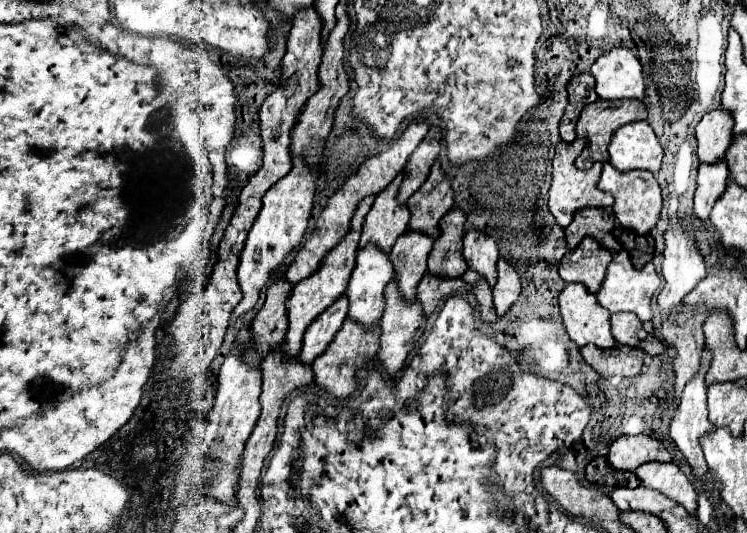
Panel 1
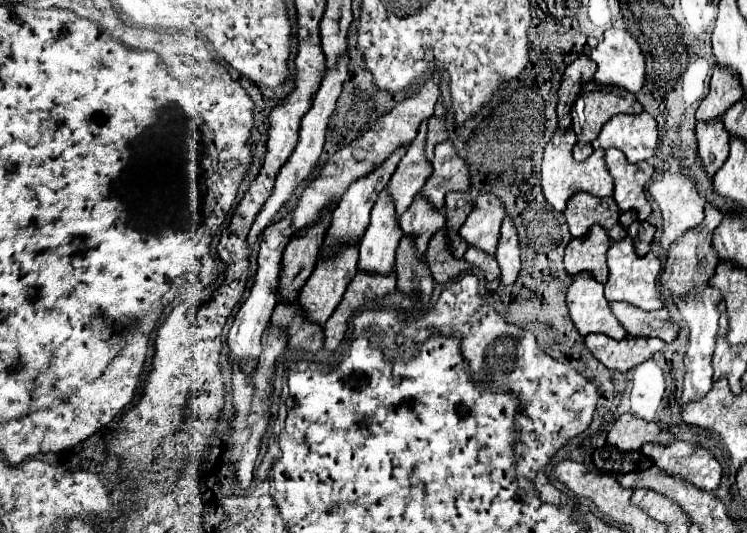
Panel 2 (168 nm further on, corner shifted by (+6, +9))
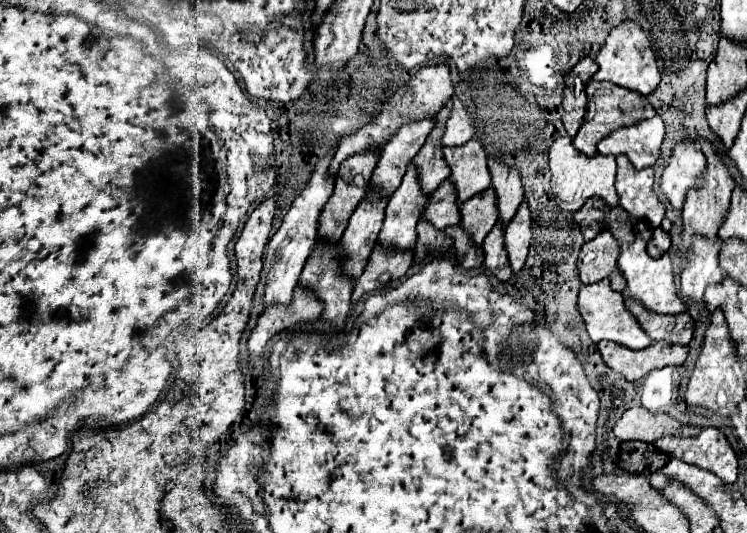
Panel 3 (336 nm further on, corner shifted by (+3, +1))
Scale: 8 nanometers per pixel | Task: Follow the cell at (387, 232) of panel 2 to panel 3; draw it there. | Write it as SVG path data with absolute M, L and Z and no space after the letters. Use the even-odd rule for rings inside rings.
M410 163L402 179L402 185L388 199L386 217L382 223L382 231L378 235L378 243L388 249L412 249L416 243L416 223L422 215L428 197L430 195L420 191L416 167L414 163Z

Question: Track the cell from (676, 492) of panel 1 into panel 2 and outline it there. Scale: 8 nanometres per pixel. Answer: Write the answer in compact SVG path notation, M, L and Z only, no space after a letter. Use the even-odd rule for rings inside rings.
M677 441L675 445L667 447L645 443L641 451L653 459L657 467L663 467L667 473L695 483L703 491L713 491L721 483L723 469L719 461L699 445L689 441Z

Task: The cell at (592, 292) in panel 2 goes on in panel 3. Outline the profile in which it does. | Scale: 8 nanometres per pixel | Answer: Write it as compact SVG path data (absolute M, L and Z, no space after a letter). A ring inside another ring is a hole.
M598 281L592 285L582 285L580 295L578 295L578 311L586 323L586 331L594 343L600 341L614 341L624 347L632 349L644 349L652 345L652 339L640 329L638 321L626 311L624 299L618 291L612 291L608 281Z

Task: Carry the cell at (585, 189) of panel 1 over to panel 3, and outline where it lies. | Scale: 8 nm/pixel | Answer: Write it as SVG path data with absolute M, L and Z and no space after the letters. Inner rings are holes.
M558 137L550 147L550 173L552 173L552 193L560 209L564 211L576 211L584 205L590 197L600 197L606 205L618 205L618 195L614 189L614 175L616 175L616 161L612 155L600 155L594 157L582 155L574 145L572 137Z

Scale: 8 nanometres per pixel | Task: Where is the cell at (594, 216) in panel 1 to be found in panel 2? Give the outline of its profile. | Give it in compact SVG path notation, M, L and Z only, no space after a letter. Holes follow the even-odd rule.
M575 193L565 207L565 217L573 237L585 235L591 225L601 225L611 239L619 241L625 237L625 229L619 223L619 207L613 197L593 197L587 193Z

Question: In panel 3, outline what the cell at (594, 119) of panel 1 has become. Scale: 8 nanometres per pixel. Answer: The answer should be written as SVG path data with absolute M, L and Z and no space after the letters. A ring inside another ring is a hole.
M590 81L586 85L586 95L588 95L588 111L586 111L584 123L578 129L578 135L572 139L572 143L578 151L582 151L584 155L590 155L590 157L596 153L598 141L604 139L606 135L610 135L612 131L616 131L620 127L636 125L638 121L644 121L644 119L650 119L656 115L656 111L650 107L646 97L642 97L636 91L624 89L620 85L608 83L608 81Z

